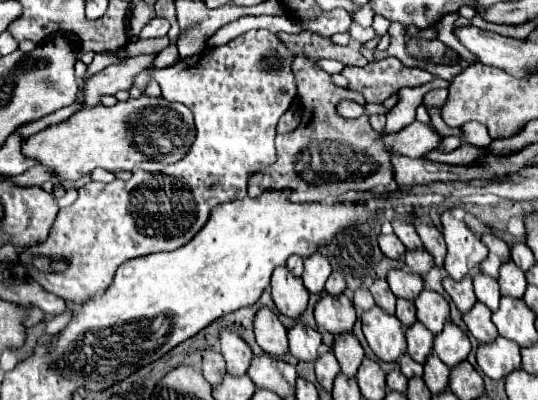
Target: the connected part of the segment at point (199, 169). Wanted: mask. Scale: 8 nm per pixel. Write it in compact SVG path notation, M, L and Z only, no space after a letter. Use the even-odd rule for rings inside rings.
M257 29L257 31L247 31L239 35L227 45L205 49L203 53L193 55L189 59L179 59L171 67L157 69L151 65L149 69L143 69L139 77L133 79L133 87L139 87L143 91L149 79L155 79L161 85L163 97L167 101L179 101L191 109L195 117L197 137L189 153L181 161L167 165L167 171L149 173L149 171L137 169L129 181L121 181L121 179L115 179L113 183L91 181L79 187L77 201L71 207L59 211L51 237L45 243L37 243L23 253L23 263L27 265L27 269L31 269L31 279L35 279L41 287L45 287L45 291L59 295L65 301L71 301L75 305L83 305L97 293L99 295L105 293L105 289L113 283L113 275L121 263L125 263L127 259L135 259L135 257L157 253L157 251L179 249L181 245L191 241L197 235L197 231L201 231L201 227L209 219L209 211L217 203L245 197L249 175L277 161L275 127L279 117L289 109L297 93L291 61L293 61L293 53L283 47L277 35L265 29ZM35 255L47 257L51 263L57 263L63 259L67 263L67 269L39 271L33 267Z

